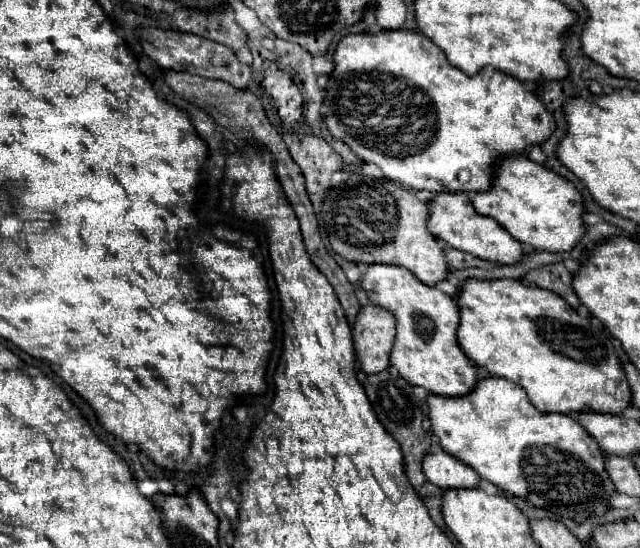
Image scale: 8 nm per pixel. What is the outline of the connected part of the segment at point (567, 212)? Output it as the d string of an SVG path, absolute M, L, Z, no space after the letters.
M525 154L507 156L495 168L493 186L473 196L479 214L497 220L515 240L547 252L569 252L585 236L585 206L581 192L563 176L529 160Z

